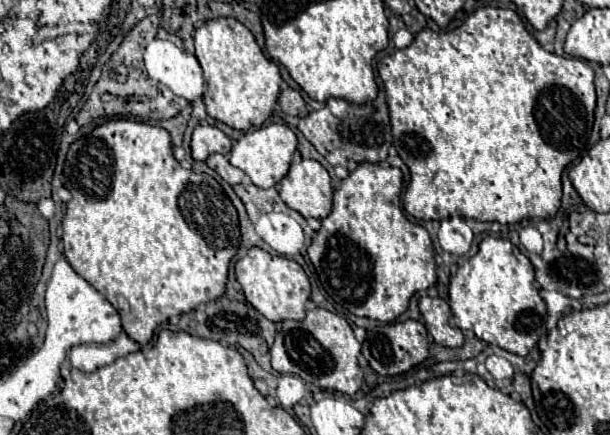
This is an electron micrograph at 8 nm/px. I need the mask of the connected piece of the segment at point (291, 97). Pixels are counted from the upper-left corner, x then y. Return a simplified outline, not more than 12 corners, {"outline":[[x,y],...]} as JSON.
{"outline":[[290,87],[282,89],[278,103],[286,115],[308,115],[304,99]]}

